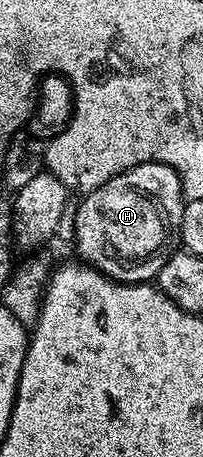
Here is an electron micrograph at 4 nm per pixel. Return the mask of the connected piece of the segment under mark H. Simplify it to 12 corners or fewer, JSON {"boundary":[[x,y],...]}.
{"boundary":[[165,163],[79,200],[74,246],[114,283],[178,249],[184,190]]}

